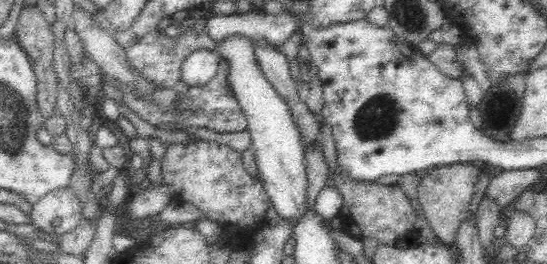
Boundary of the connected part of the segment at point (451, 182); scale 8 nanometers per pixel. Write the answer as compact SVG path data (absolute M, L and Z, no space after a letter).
M462 162L444 165L442 169L426 170L420 173L421 181L417 186L419 205L427 219L427 224L439 238L439 242L452 247L457 237L458 227L467 217L476 178L484 170L484 164Z

